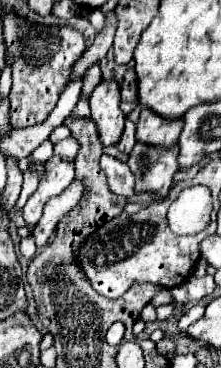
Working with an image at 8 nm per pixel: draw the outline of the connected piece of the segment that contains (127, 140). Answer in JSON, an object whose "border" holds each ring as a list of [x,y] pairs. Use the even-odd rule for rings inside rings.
{"border":[[[126,119],[124,135],[122,135],[120,143],[118,143],[118,149],[120,149],[120,151],[124,151],[124,153],[130,153],[130,151],[132,151],[134,143],[136,143],[136,139],[134,139],[134,129],[136,129],[136,125],[134,125],[132,121],[128,121],[128,119]]]}

